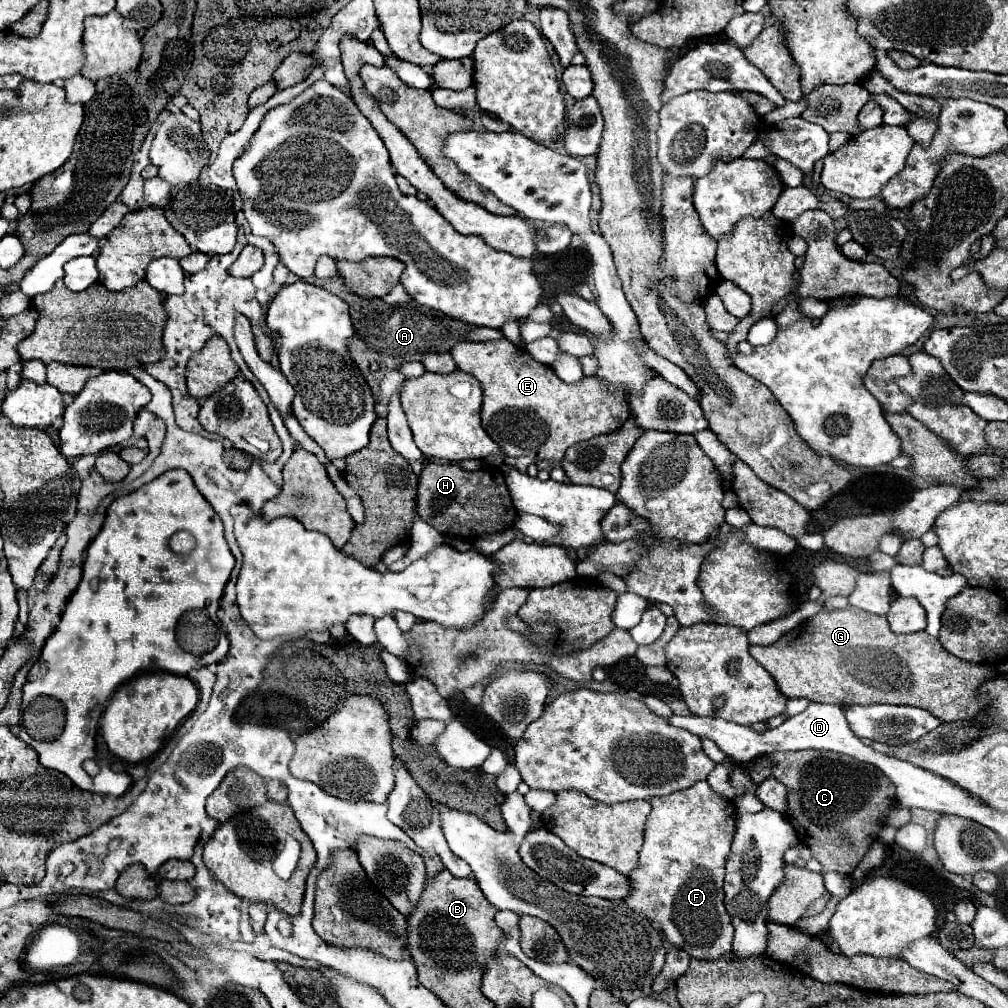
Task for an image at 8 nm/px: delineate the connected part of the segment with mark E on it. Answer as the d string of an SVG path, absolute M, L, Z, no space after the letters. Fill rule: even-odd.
M500 338L494 342L458 342L452 348L452 358L462 372L476 376L476 380L480 382L484 392L482 426L510 458L530 456L534 462L548 460L552 462L552 466L558 466L564 458L566 448L600 434L610 434L630 418L624 392L610 392L608 386L604 386L606 382L598 376L584 376L576 384L566 384L552 372L550 366L536 362L524 348L514 346L508 338Z

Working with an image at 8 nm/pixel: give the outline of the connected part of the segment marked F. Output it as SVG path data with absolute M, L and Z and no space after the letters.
M708 782L652 798L640 860L630 872L632 894L624 902L654 922L672 944L692 958L716 960L732 948L734 930L724 908L722 882L734 820L734 802L718 796Z

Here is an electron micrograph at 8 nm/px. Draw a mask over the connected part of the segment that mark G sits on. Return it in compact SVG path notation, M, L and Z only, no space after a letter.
M848 606L844 610L822 610L818 612L816 616L812 616L810 620L802 622L796 630L796 638L794 638L794 630L788 632L786 636L782 636L776 644L772 646L750 646L750 654L752 658L770 672L770 676L776 680L780 692L786 696L786 698L808 698L812 702L822 702L822 704L836 704L836 706L852 706L852 704L860 704L860 706L868 706L868 704L898 704L898 706L916 706L916 708L922 708L922 710L928 710L932 712L936 718L940 718L942 722L956 722L956 720L970 720L974 718L978 712L982 712L990 698L988 694L982 694L980 692L980 686L988 680L994 680L998 678L998 670L996 668L990 668L990 666L984 666L984 664L972 664L972 662L964 662L952 654L948 654L942 646L940 646L940 640L926 634L926 632L916 632L916 634L894 634L888 626L888 620L886 616L878 616L878 614L870 614L866 610L860 610L860 608L854 608L854 606Z

